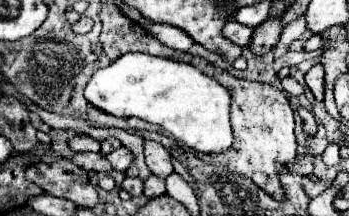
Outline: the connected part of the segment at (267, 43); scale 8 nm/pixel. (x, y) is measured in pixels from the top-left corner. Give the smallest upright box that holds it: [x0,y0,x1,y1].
[249,17,283,55]

